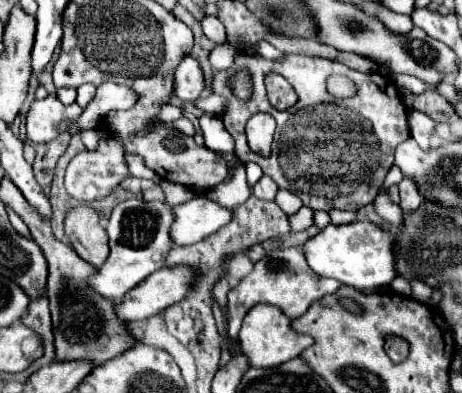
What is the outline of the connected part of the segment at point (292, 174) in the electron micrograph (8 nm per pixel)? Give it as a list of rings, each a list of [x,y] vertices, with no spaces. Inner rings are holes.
[[[236,51],[234,65],[230,69],[226,69],[226,71],[214,71],[210,87],[212,87],[212,93],[222,95],[226,99],[226,105],[224,105],[224,111],[220,113],[220,119],[224,123],[224,129],[234,137],[234,143],[236,143],[234,149],[250,149],[246,145],[244,125],[256,111],[266,111],[276,119],[276,123],[278,123],[278,127],[276,127],[276,145],[278,145],[278,151],[286,151],[286,153],[282,153],[286,157],[260,157],[258,153],[252,151],[252,161],[256,161],[262,167],[262,171],[276,181],[276,185],[280,189],[286,189],[286,191],[294,193],[296,197],[300,197],[304,201],[306,207],[310,207],[314,211],[316,209],[330,211],[332,207],[336,207],[336,209],[360,209],[360,207],[372,203],[374,197],[378,195],[380,181],[384,181],[388,169],[392,167],[394,149],[402,141],[406,141],[410,137],[408,113],[406,113],[406,107],[404,107],[404,103],[402,103],[402,99],[398,95],[398,87],[394,85],[394,81],[390,77],[386,77],[386,75],[380,75],[380,73],[354,71],[354,69],[342,65],[342,63],[336,63],[336,61],[312,59],[312,57],[302,57],[302,55],[286,55],[280,61],[270,61],[270,59],[264,59],[258,53],[252,55],[252,53],[246,53],[246,51]],[[238,69],[248,69],[252,73],[252,77],[254,77],[254,95],[252,95],[250,101],[240,101],[236,97],[232,97],[230,89],[226,87],[226,79],[232,73],[236,73]],[[270,71],[272,73],[284,73],[284,77],[290,81],[290,85],[298,93],[298,103],[292,109],[276,111],[268,103],[266,89],[264,89],[264,77]],[[332,73],[342,73],[342,75],[348,75],[350,79],[354,79],[356,85],[358,85],[358,95],[352,97],[352,99],[336,99],[336,97],[332,97],[326,91],[326,79]]]

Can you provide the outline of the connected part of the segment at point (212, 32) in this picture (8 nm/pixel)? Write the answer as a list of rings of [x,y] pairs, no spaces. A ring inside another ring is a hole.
[[[206,16],[201,20],[201,26],[205,35],[216,44],[226,42],[226,30],[224,25],[216,17]],[[224,34],[224,42],[220,42],[220,36]]]

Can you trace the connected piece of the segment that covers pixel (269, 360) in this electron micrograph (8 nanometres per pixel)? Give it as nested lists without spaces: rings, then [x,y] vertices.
[[[260,303],[248,311],[248,315],[244,317],[242,329],[238,333],[238,341],[242,345],[244,355],[250,359],[250,365],[264,367],[264,369],[282,365],[284,361],[298,357],[306,347],[314,343],[312,337],[300,335],[292,329],[292,319],[282,309],[278,309],[276,305],[268,305],[268,303]]]

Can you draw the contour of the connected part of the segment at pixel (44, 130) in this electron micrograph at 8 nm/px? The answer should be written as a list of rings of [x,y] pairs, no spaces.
[[[48,95],[46,99],[34,101],[28,111],[28,119],[26,119],[26,141],[48,143],[50,139],[58,135],[56,123],[60,123],[62,119],[78,117],[80,109],[82,107],[78,103],[62,105],[58,97],[52,97],[52,95]]]

